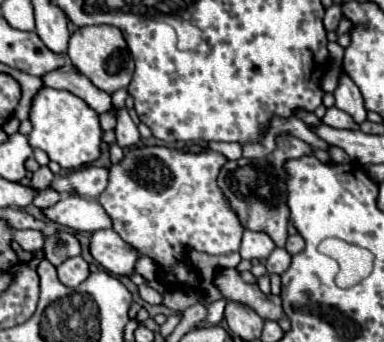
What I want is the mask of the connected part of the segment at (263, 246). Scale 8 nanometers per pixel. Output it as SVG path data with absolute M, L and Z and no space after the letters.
M251 230L243 232L243 240L239 248L241 258L261 260L261 258L267 258L273 250L275 250L275 244L265 232L251 232Z

